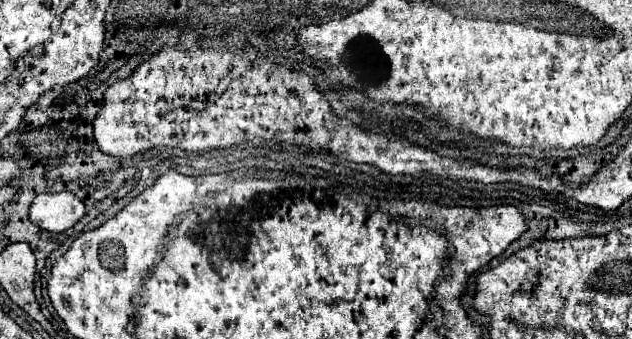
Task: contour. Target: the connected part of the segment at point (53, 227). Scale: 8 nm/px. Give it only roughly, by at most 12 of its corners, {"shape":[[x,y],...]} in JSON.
{"shape":[[71,192],[39,194],[29,218],[65,232],[85,216]]}

